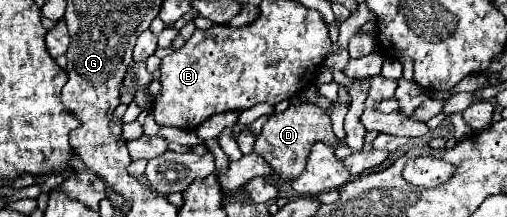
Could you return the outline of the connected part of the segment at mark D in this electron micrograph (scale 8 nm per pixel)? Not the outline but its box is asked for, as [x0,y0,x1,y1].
[255,104,339,182]

